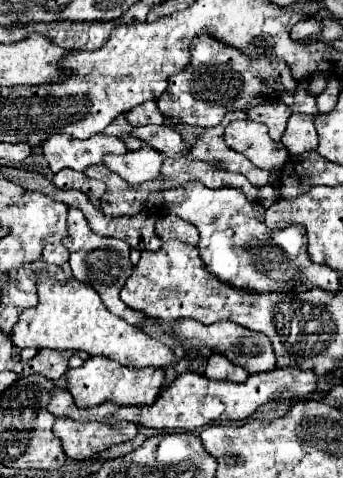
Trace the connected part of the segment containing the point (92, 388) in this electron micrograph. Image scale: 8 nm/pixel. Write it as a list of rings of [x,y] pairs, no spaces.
[[[87,358],[81,368],[67,372],[67,390],[71,392],[79,408],[91,408],[107,400],[121,406],[125,404],[145,406],[145,404],[153,404],[153,400],[157,398],[163,386],[163,380],[165,380],[165,372],[161,372],[161,368],[135,370],[135,368],[121,366],[109,358]]]

